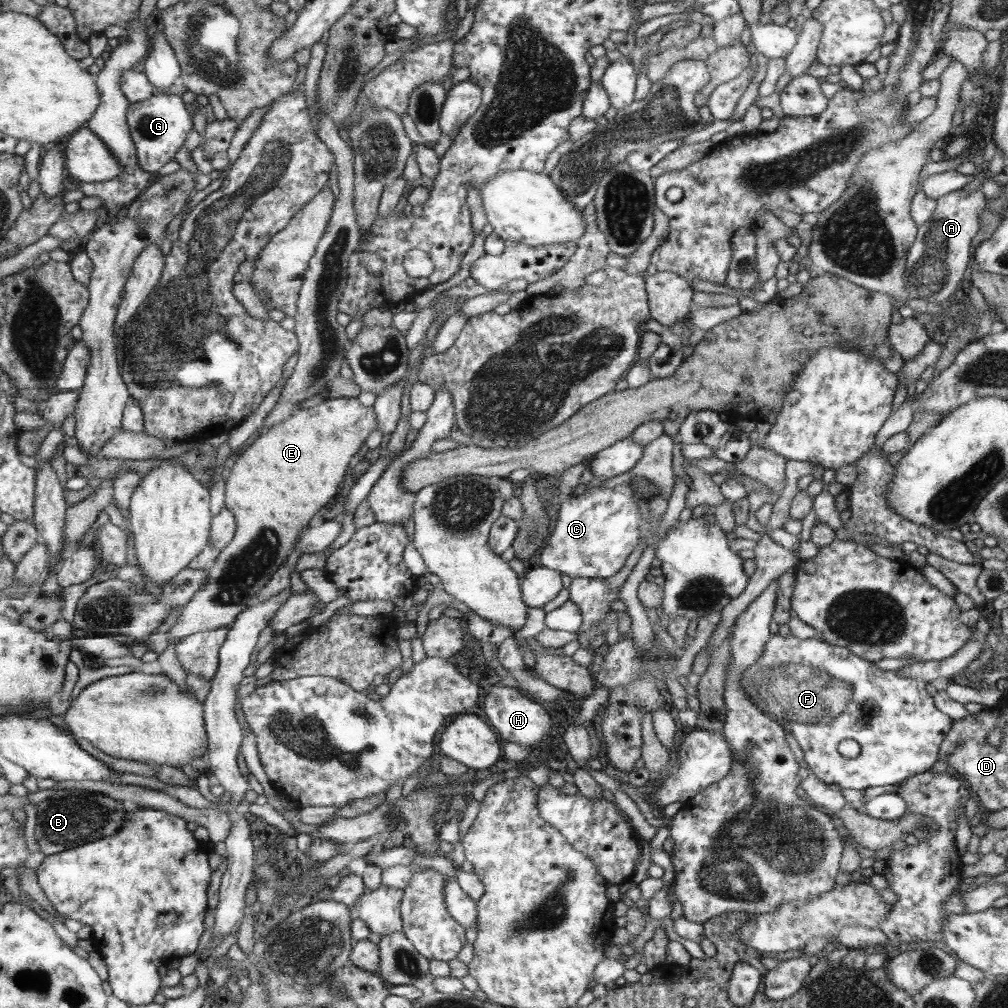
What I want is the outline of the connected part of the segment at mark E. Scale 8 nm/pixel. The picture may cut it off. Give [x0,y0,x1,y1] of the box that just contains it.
[166,397,378,642]

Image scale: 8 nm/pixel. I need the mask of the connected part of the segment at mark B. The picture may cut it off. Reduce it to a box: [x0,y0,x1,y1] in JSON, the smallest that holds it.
[35,789,131,856]

